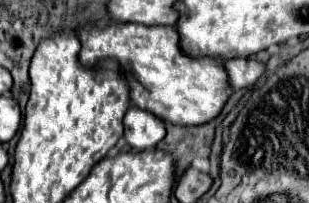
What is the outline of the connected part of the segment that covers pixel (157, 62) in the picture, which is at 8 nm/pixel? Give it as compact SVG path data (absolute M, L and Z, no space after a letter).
M114 23L104 29L88 27L80 29L80 61L84 65L96 65L102 59L116 59L124 71L134 73L134 81L130 81L130 99L132 105L146 109L158 115L162 121L174 125L204 125L220 115L228 97L230 97L230 83L228 73L220 59L214 57L190 57L180 49L180 35L174 27L146 27L136 23Z

